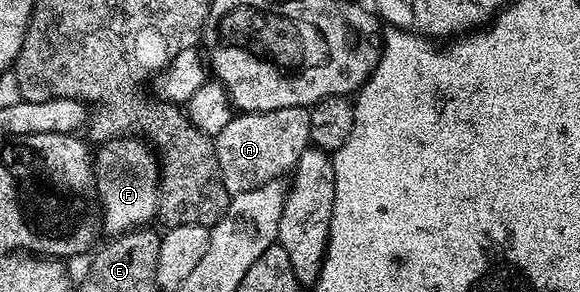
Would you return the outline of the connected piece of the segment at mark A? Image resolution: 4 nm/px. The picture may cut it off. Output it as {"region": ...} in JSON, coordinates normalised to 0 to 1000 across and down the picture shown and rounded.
{"region":[[[503,366],[409,387],[374,459],[371,486],[381,616],[397,671],[438,654],[447,634],[497,603],[510,572],[516,538],[534,500],[533,384],[522,366]]]}

